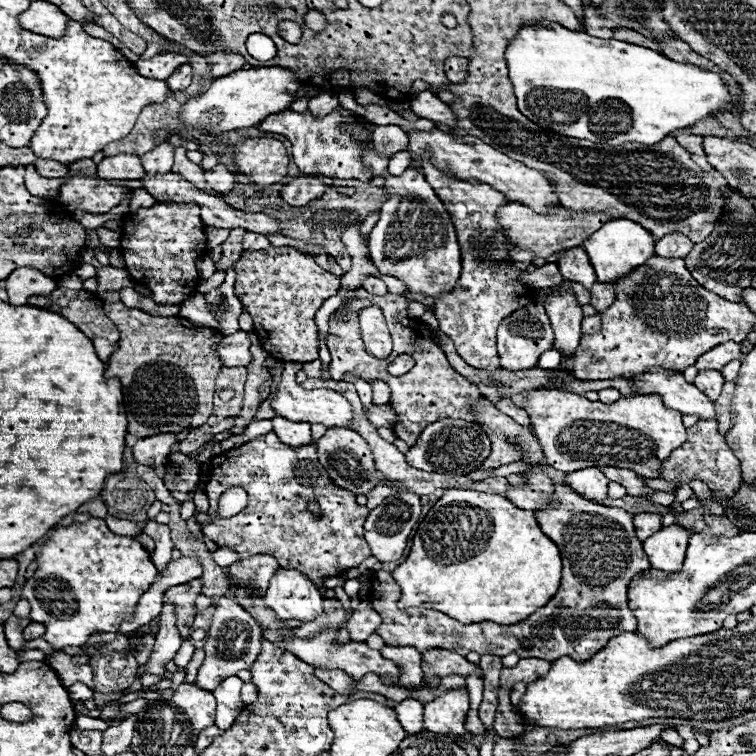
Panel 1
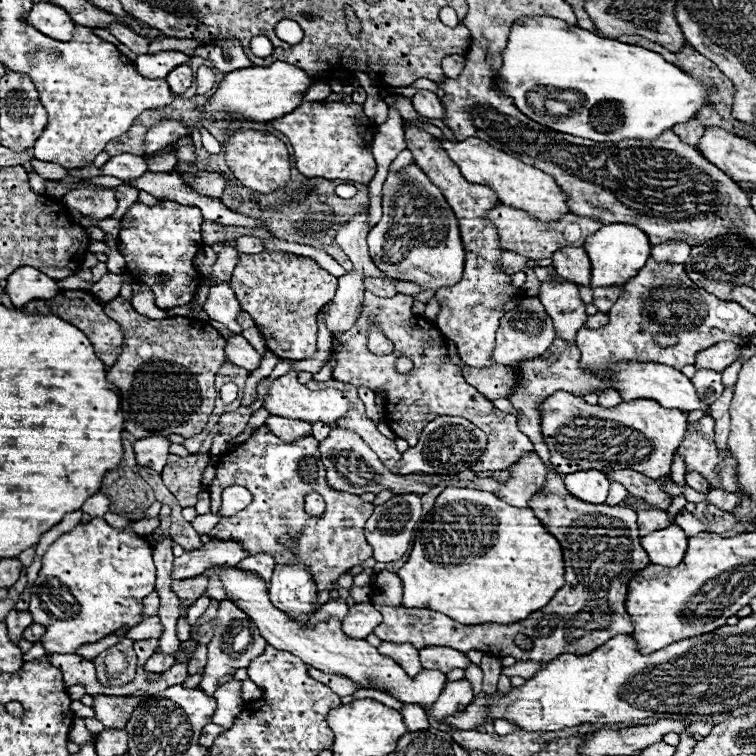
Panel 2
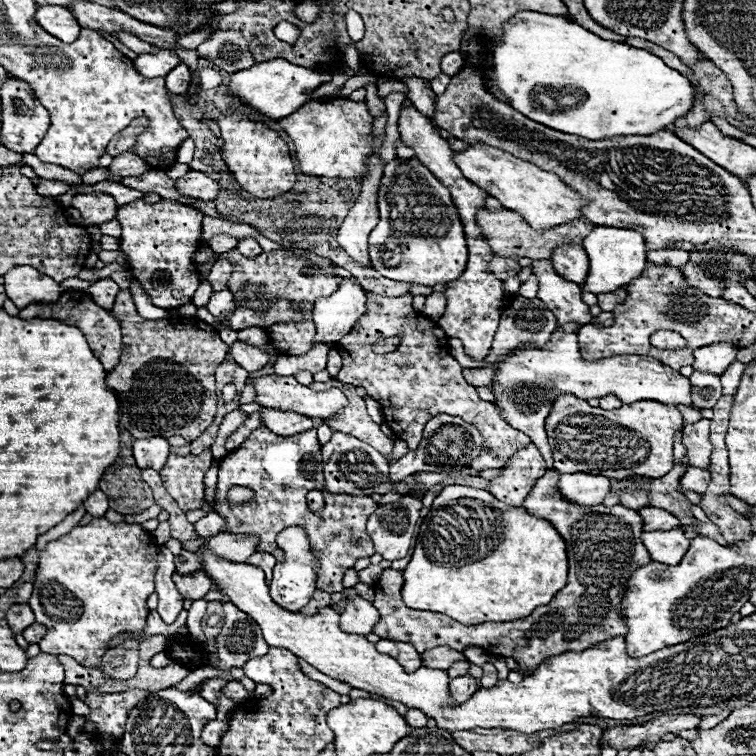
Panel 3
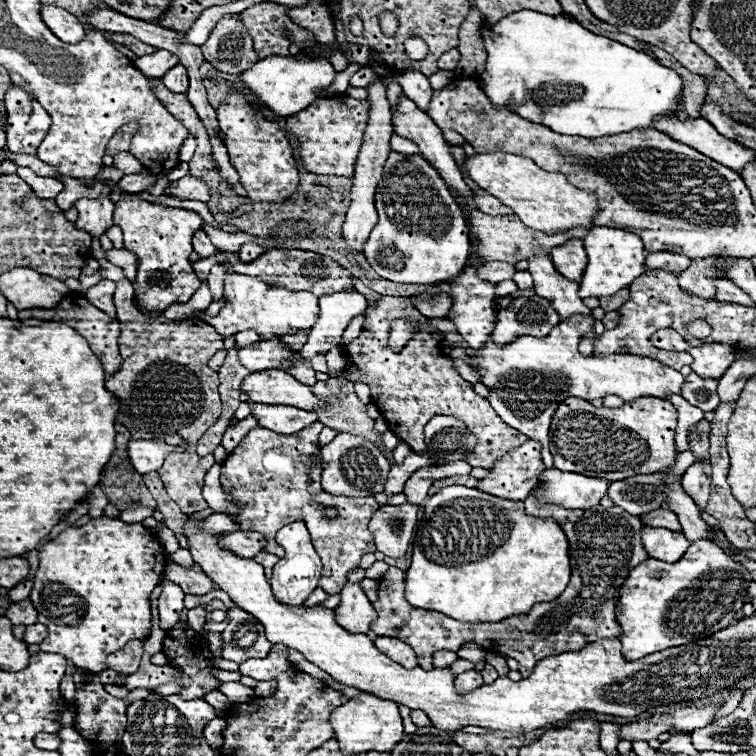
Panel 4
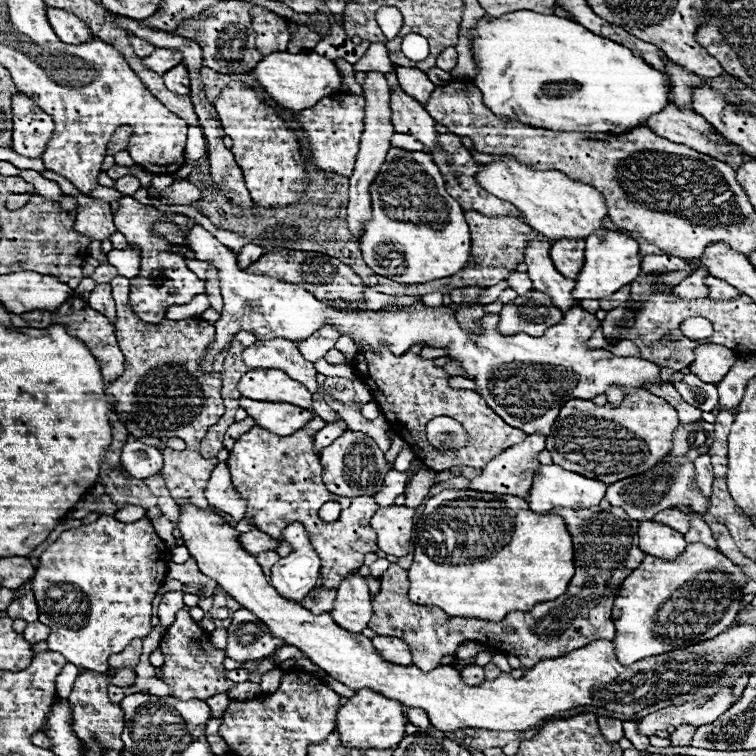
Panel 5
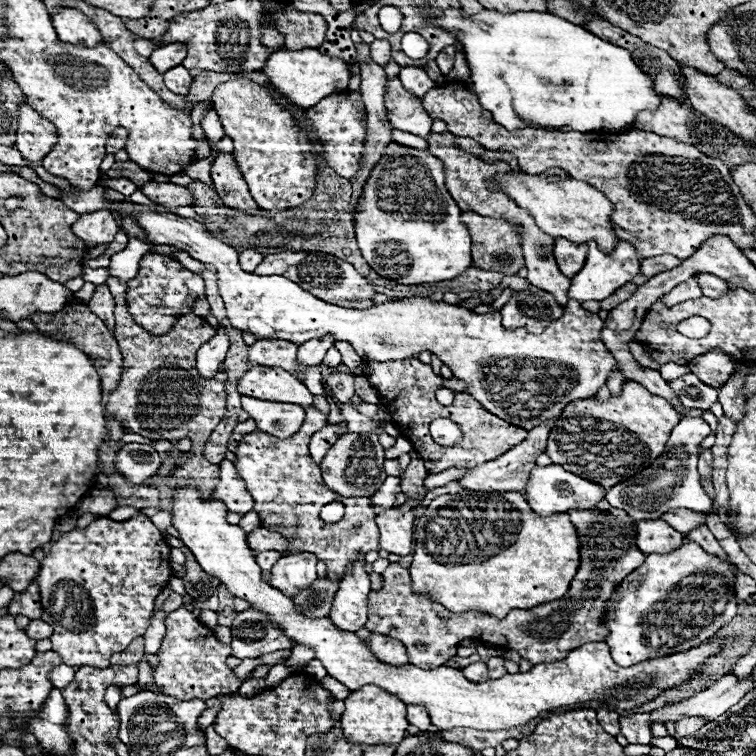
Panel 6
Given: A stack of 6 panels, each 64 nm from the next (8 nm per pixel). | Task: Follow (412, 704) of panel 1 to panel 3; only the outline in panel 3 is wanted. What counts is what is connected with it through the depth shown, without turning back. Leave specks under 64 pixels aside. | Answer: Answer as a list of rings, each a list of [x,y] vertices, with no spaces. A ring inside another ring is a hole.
[[[408,708],[406,712],[406,722],[412,726],[412,728],[424,728],[428,724],[428,716],[422,712],[422,710],[414,710],[414,708]]]

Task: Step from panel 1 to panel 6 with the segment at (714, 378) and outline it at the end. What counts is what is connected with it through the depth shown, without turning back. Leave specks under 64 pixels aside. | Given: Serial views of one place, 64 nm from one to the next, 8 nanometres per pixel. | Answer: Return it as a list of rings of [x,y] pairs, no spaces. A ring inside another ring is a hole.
[[[684,374],[676,380],[670,380],[670,386],[678,394],[684,408],[710,410],[710,406],[718,400],[718,390],[700,382],[696,374]]]

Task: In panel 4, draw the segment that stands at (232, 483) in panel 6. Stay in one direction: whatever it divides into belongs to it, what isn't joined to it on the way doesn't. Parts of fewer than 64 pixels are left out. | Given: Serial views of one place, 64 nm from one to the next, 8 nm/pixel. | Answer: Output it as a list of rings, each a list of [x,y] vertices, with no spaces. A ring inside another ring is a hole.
[[[216,462],[212,466],[212,470],[206,474],[206,482],[204,482],[204,500],[208,502],[208,506],[214,512],[236,512],[236,504],[232,500],[232,496],[224,494],[220,488],[220,464]]]

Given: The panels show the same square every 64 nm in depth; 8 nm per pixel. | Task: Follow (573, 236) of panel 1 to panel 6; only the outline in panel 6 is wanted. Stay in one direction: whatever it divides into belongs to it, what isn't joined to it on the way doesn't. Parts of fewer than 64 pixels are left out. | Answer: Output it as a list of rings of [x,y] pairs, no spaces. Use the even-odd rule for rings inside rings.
[[[462,212],[462,222],[470,230],[472,236],[472,264],[482,270],[498,270],[504,272],[506,276],[516,274],[524,266],[524,256],[522,256],[522,246],[520,246],[520,232],[516,224],[508,220],[498,220],[498,218],[486,218],[474,212]]]

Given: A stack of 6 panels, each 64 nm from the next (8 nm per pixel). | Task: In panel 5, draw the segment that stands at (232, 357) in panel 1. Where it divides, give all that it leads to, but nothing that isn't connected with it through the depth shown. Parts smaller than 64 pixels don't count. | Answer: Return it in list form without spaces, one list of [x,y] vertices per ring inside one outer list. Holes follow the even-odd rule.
[[[284,338],[256,340],[252,346],[244,348],[242,360],[248,368],[278,368],[284,370],[290,378],[298,380],[313,394],[317,391],[318,372],[314,364],[306,362],[294,342]]]

